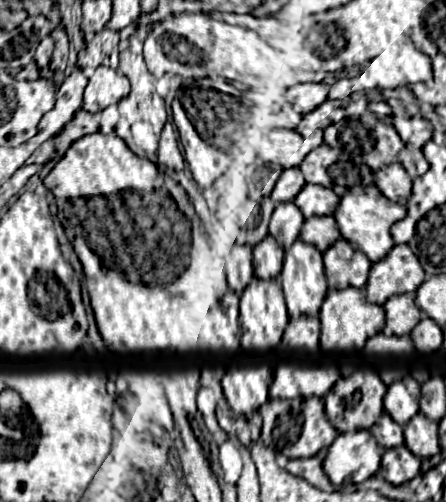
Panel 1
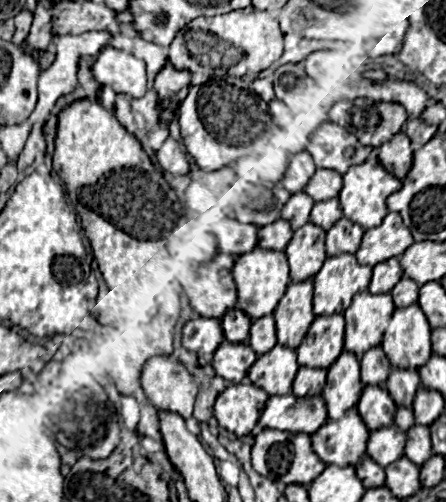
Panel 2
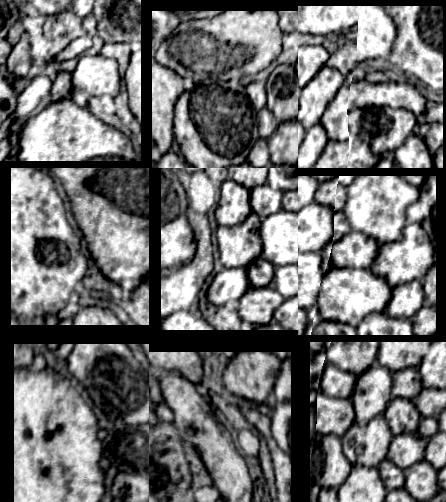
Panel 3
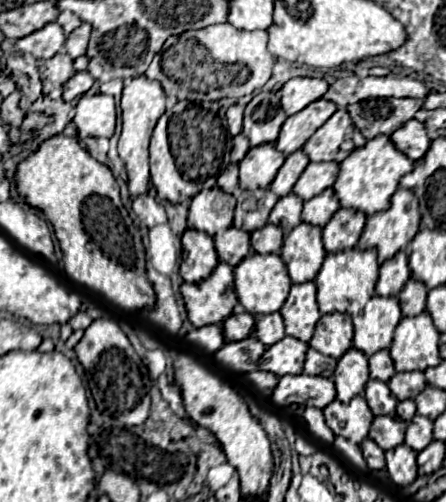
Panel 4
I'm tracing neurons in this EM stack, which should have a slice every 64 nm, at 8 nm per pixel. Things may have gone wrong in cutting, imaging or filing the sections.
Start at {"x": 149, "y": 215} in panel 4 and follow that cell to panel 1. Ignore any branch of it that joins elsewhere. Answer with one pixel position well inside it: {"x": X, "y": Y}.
{"x": 169, "y": 154}

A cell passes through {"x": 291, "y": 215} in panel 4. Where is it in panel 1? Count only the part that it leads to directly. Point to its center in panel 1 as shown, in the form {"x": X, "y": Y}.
{"x": 283, "y": 224}

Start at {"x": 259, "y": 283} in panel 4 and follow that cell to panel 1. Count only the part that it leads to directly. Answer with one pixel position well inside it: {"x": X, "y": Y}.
{"x": 262, "y": 318}

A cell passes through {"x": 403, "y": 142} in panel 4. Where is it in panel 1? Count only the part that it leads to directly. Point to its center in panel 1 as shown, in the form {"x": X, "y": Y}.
{"x": 394, "y": 183}

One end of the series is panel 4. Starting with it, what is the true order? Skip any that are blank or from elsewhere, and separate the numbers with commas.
4, 3, 2, 1

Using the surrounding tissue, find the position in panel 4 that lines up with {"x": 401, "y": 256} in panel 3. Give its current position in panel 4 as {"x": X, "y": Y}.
{"x": 390, "y": 225}

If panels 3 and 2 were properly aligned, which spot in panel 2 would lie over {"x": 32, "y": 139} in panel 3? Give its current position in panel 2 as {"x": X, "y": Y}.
{"x": 60, "y": 137}

